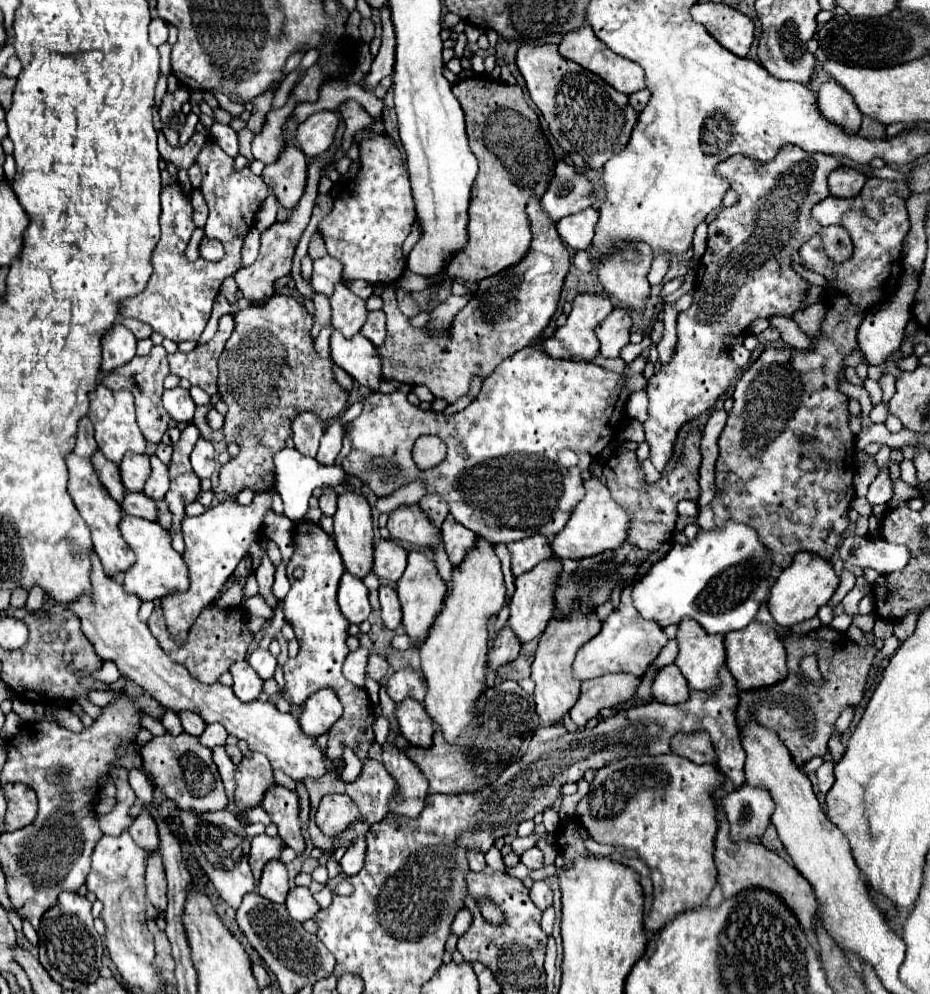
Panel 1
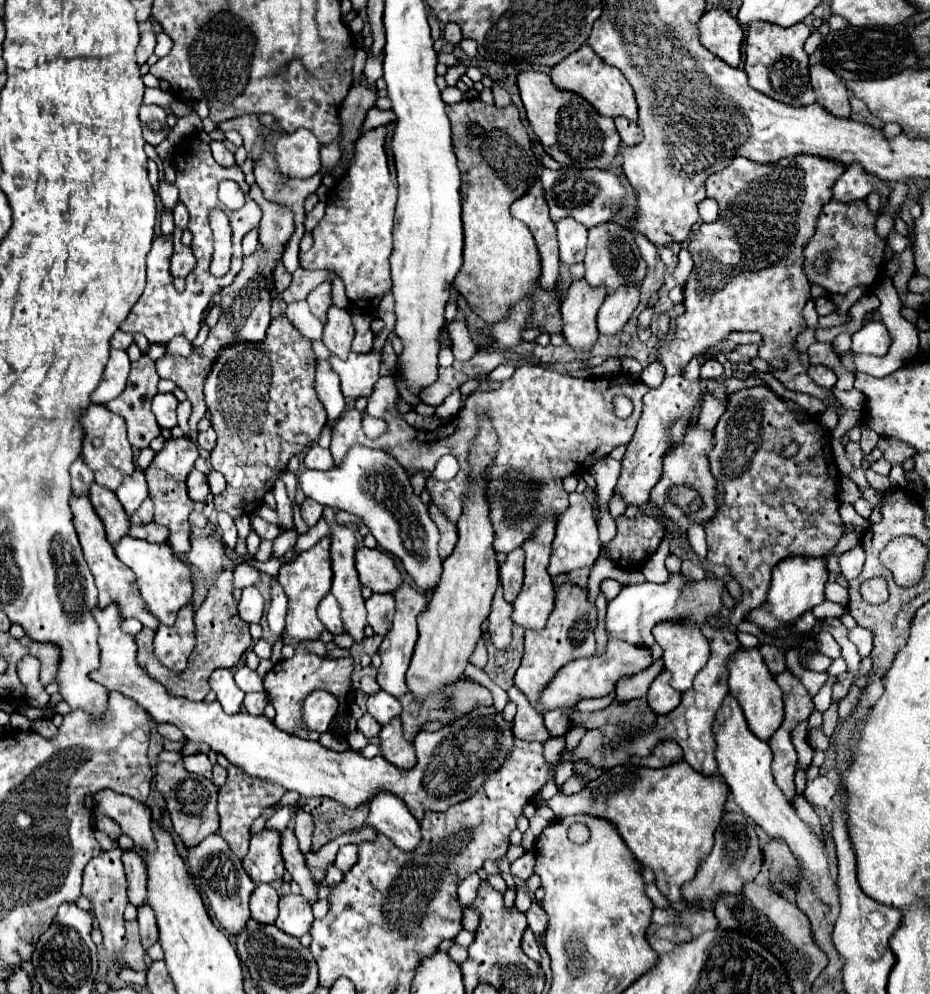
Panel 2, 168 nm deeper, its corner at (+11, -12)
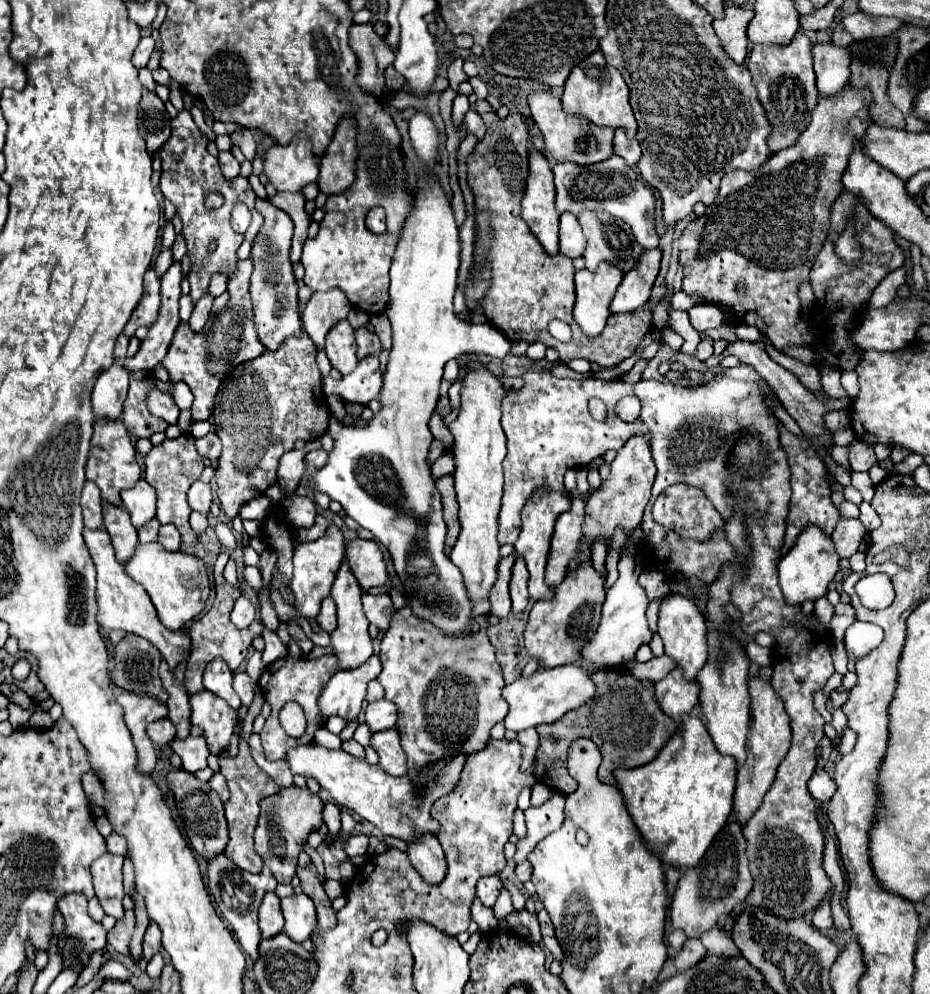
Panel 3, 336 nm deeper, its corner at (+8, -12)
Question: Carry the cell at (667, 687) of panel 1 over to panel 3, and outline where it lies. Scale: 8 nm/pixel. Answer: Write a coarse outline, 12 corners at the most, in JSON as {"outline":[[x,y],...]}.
{"outline":[[680,668],[656,682],[658,704],[678,724],[694,710],[698,682]]}

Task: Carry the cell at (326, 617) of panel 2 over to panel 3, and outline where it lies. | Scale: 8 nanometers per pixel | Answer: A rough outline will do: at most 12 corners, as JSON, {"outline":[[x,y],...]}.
{"outline":[[328,596],[316,616],[316,624],[324,632],[336,626],[336,604]]}

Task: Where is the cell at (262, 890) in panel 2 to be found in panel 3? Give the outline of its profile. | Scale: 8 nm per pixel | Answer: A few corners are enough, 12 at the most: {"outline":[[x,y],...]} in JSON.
{"outline":[[270,892],[260,906],[260,934],[274,938],[282,932],[280,898]]}

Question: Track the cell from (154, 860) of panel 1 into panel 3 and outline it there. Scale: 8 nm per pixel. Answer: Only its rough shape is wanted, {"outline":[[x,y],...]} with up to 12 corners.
{"outline":[[152,922],[144,934],[144,960],[160,950],[160,930]]}

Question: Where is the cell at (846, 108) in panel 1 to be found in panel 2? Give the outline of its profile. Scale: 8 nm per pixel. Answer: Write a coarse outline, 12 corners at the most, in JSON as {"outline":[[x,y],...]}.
{"outline":[[823,64],[811,68],[817,102],[849,118],[849,94]]}

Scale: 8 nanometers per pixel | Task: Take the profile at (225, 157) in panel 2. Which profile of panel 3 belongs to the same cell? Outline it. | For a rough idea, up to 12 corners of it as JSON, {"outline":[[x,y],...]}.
{"outline":[[220,152],[222,174],[236,178],[240,164],[232,152]]}

